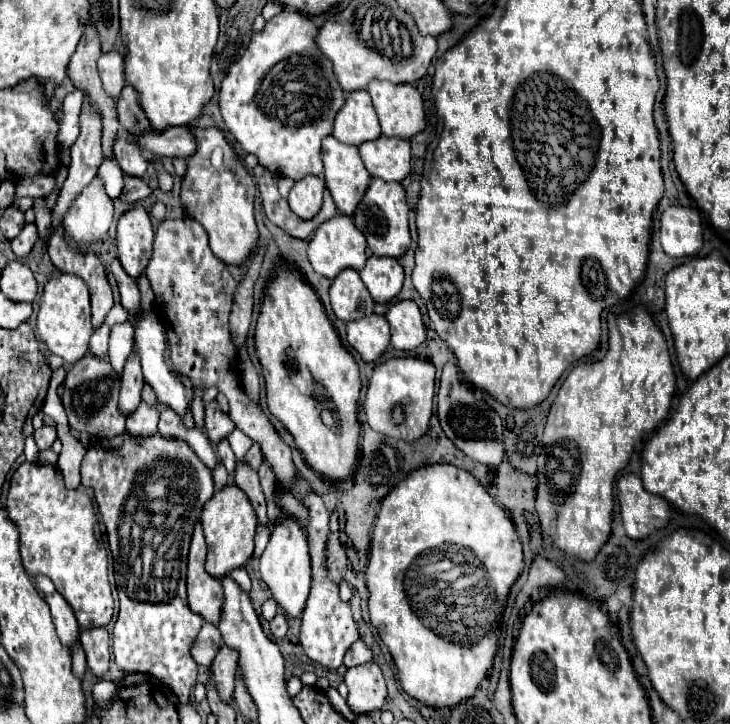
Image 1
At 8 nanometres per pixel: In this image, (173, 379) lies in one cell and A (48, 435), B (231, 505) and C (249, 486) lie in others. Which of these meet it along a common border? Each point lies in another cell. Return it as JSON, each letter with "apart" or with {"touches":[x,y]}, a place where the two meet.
{"A":"apart","B":"apart","C":"apart"}

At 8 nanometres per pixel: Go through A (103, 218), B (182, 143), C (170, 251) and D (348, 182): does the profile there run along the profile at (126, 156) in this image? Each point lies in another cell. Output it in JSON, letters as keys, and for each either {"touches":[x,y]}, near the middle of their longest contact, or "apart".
{"A":"apart","B":{"touches":[141,148]},"C":"apart","D":"apart"}

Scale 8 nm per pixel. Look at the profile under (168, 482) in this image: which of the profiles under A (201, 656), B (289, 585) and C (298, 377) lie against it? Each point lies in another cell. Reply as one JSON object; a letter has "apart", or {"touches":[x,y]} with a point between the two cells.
{"A":{"touches":[192,644]},"B":"apart","C":"apart"}

